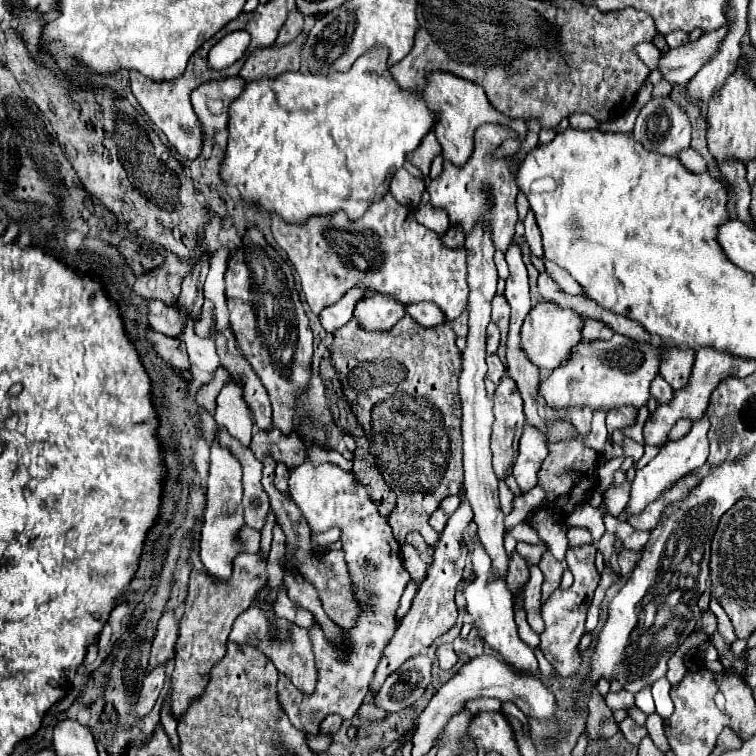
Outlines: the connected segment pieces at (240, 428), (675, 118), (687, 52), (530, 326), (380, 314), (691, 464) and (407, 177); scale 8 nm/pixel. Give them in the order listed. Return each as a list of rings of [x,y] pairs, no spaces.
[[[232,377],[232,381],[222,387],[216,399],[214,419],[218,429],[226,429],[244,447],[250,445],[250,439],[254,435],[254,417],[242,399],[242,383],[238,379]]]
[[[652,97],[638,113],[634,139],[648,151],[676,157],[678,151],[690,147],[690,119],[670,97]]]
[[[720,27],[718,31],[704,33],[700,39],[692,43],[670,49],[660,57],[658,71],[666,81],[684,87],[702,69],[702,65],[716,53],[716,47],[720,45],[720,39],[726,33],[728,29]]]
[[[542,301],[530,309],[522,325],[522,347],[536,367],[552,371],[558,365],[562,365],[568,359],[568,355],[572,355],[572,349],[582,341],[582,325],[584,319],[576,311],[560,309],[550,301]]]
[[[374,295],[356,303],[354,319],[366,331],[388,331],[406,315],[404,305],[386,295]]]
[[[708,417],[696,421],[692,425],[692,429],[678,441],[670,441],[666,443],[660,453],[640,471],[636,471],[636,477],[632,481],[632,489],[630,489],[630,501],[626,505],[626,517],[638,515],[640,511],[646,509],[646,505],[650,505],[652,501],[656,501],[656,497],[660,497],[660,493],[664,493],[666,489],[670,489],[676,481],[680,481],[682,477],[686,477],[688,473],[696,473],[706,465],[706,457],[708,457]]]
[[[398,169],[390,181],[392,197],[410,209],[416,209],[420,203],[420,195],[424,191],[424,181],[412,177],[406,169]]]

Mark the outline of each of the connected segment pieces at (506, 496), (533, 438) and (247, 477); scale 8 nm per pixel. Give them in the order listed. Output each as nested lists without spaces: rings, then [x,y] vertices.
[[[504,480],[499,481],[498,485],[498,493],[499,493],[499,501],[500,507],[502,507],[502,511],[508,515],[510,511],[512,511],[512,503],[514,503],[514,495],[512,495],[512,491],[506,487],[506,483]]]
[[[526,423],[524,433],[520,437],[518,457],[512,465],[512,475],[524,493],[536,485],[538,471],[546,455],[548,455],[548,445],[544,441],[544,435],[540,433],[540,429]]]
[[[220,433],[220,445],[224,447],[230,447],[234,451],[234,455],[238,457],[238,461],[242,463],[244,467],[244,519],[246,519],[246,525],[256,529],[256,531],[262,531],[264,527],[264,521],[266,521],[266,515],[272,511],[270,507],[270,501],[268,501],[268,495],[260,483],[262,479],[262,463],[254,457],[254,453],[250,449],[244,449],[238,441],[234,441],[232,437],[228,437],[228,433]]]

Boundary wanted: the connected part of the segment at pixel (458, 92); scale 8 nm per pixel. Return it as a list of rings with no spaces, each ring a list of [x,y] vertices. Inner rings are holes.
[[[442,71],[430,73],[428,85],[424,89],[424,99],[430,109],[436,109],[440,113],[440,121],[436,123],[434,133],[436,133],[438,143],[442,145],[444,161],[450,161],[456,167],[464,165],[470,159],[470,155],[474,151],[474,133],[480,125],[484,125],[484,123],[508,125],[521,137],[524,137],[527,131],[524,119],[510,119],[506,115],[502,115],[500,111],[492,109],[484,89],[480,89],[480,85],[472,85],[472,81],[464,81],[450,73],[442,73]]]

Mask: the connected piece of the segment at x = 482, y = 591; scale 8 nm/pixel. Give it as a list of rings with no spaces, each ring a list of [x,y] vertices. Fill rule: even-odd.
[[[476,543],[472,549],[470,549],[470,563],[476,571],[476,581],[472,581],[466,591],[464,591],[464,597],[466,597],[466,607],[468,607],[468,615],[472,617],[480,637],[500,653],[500,657],[512,665],[514,669],[518,671],[528,671],[528,673],[536,673],[538,671],[538,661],[534,657],[534,651],[520,641],[518,637],[518,631],[516,631],[516,623],[514,623],[514,599],[512,599],[512,593],[510,589],[506,587],[506,581],[502,579],[496,579],[492,583],[488,583],[488,575],[490,575],[490,557],[486,555],[482,543]]]

